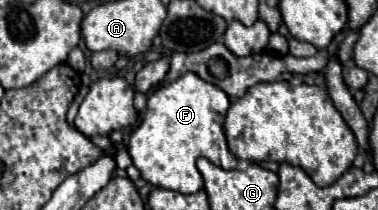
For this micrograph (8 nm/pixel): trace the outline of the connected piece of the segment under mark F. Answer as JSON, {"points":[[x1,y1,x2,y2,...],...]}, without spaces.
{"points":[[186,73,178,77,178,81,172,81,170,85,152,93,146,103,146,113,140,127,128,139,128,153,132,157,132,163,140,171,140,175,154,187,172,189,178,193,196,193,200,191,200,171,196,169,198,157,206,157,208,161,212,161,222,169,234,169,238,159,230,153,222,129,228,105,230,99,226,97,226,93,222,93,218,85,210,85,208,81,202,81,196,73]]}

